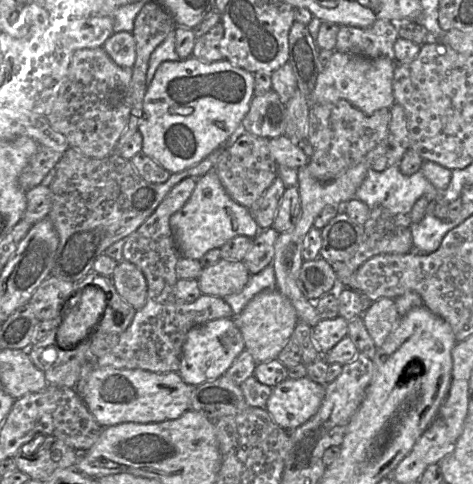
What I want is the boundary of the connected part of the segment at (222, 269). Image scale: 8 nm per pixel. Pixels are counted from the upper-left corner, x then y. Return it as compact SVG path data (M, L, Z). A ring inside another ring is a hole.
M219 259L212 266L202 268L197 281L202 294L224 298L242 291L249 277L243 261Z

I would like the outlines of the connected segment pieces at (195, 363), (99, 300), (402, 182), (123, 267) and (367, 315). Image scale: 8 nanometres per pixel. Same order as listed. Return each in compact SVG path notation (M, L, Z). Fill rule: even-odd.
M233 318L208 321L193 327L187 333L182 346L178 373L186 383L192 386L213 381L225 374L244 349L244 339Z
M98 286L76 290L66 301L56 328L56 343L71 349L89 339L106 308L106 293Z
M397 164L389 165L381 172L369 168L355 193L355 198L363 201L370 209L383 206L397 215L409 215L416 201L422 196L432 201L438 199L441 193L421 171L406 176L401 173Z
M126 260L119 261L110 279L119 296L136 311L145 305L147 282L134 264Z
M392 298L371 302L362 315L363 322L377 347L381 346L400 319Z

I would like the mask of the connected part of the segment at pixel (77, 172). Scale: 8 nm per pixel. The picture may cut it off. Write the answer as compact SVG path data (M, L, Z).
M68 145L53 168L55 174L49 185L51 209L47 217L59 239L50 276L69 282L82 280L92 271L95 259L111 244L137 230L174 185L187 177L200 178L214 168L223 148L219 147L184 171L170 173L163 183L151 183L137 173L130 160L118 153L92 158Z

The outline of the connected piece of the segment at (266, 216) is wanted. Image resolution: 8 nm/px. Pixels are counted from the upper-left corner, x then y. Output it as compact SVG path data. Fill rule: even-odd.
M277 176L262 197L249 208L253 219L261 230L272 227L285 190L286 187L282 179Z

